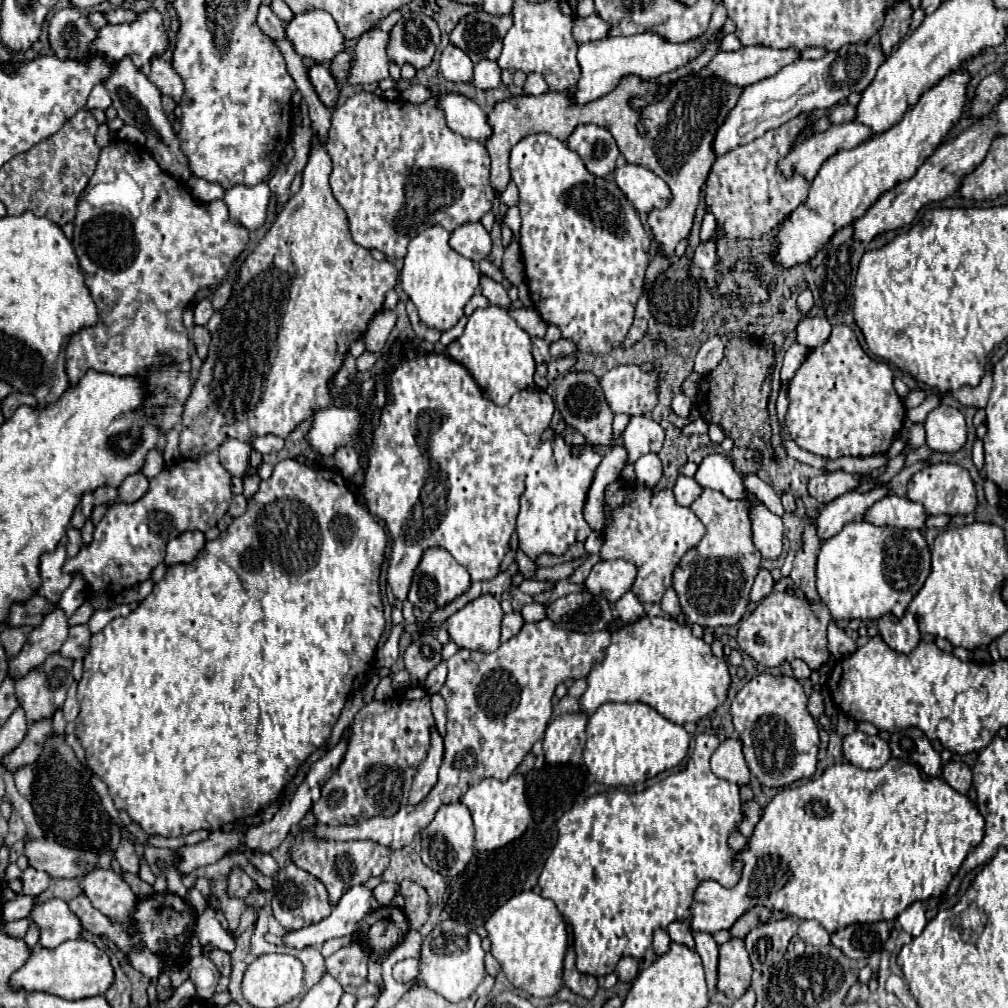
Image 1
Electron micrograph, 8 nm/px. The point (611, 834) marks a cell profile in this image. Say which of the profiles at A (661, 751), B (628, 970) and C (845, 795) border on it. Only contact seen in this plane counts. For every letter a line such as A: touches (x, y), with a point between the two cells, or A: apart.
A: touches (621, 787)
B: touches (622, 957)
C: touches (717, 883)

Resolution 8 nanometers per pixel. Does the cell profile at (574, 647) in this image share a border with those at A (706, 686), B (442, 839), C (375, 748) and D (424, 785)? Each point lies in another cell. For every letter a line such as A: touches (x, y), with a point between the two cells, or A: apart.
A: touches (602, 659)
B: touches (435, 814)
C: touches (362, 819)
D: touches (437, 775)

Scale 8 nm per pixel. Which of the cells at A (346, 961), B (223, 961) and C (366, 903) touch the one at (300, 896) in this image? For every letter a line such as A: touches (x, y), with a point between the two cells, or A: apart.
A: apart
B: apart
C: touches (312, 923)

